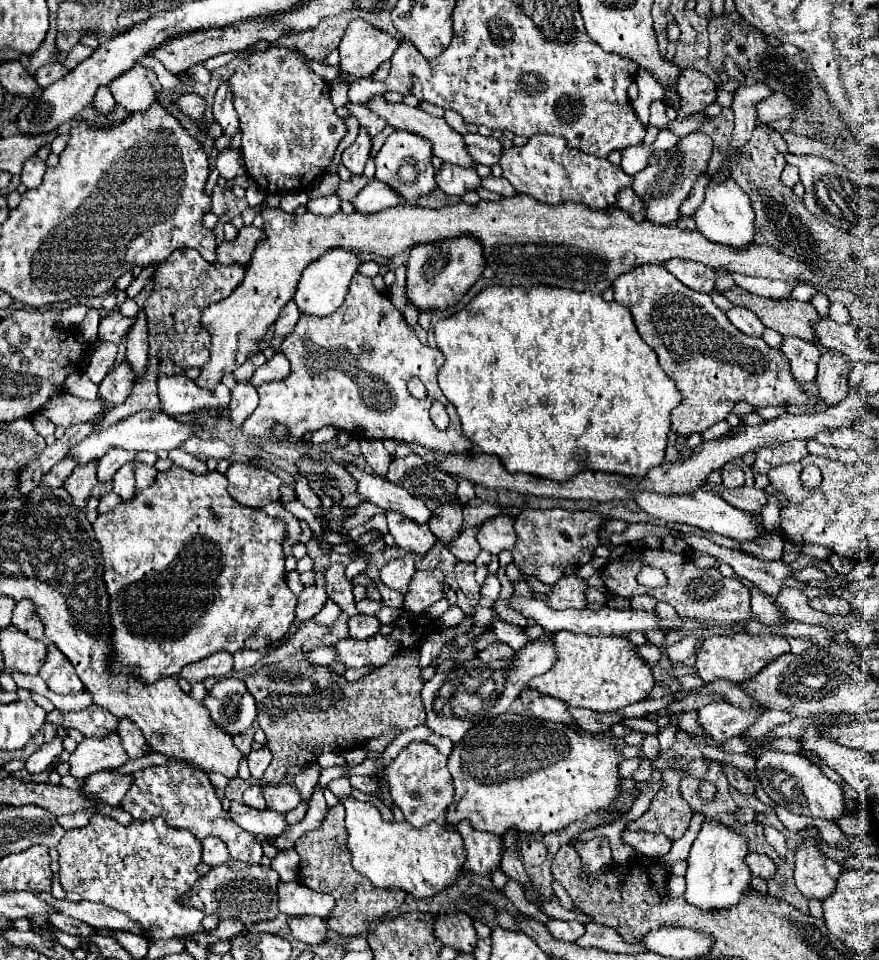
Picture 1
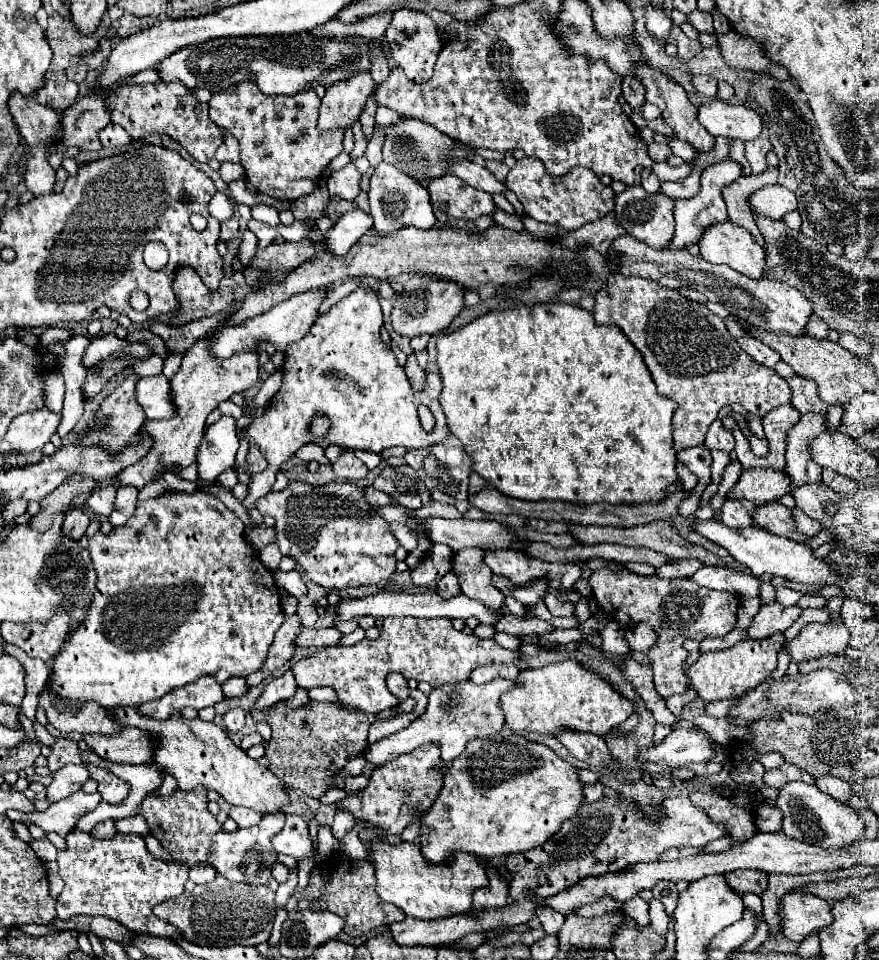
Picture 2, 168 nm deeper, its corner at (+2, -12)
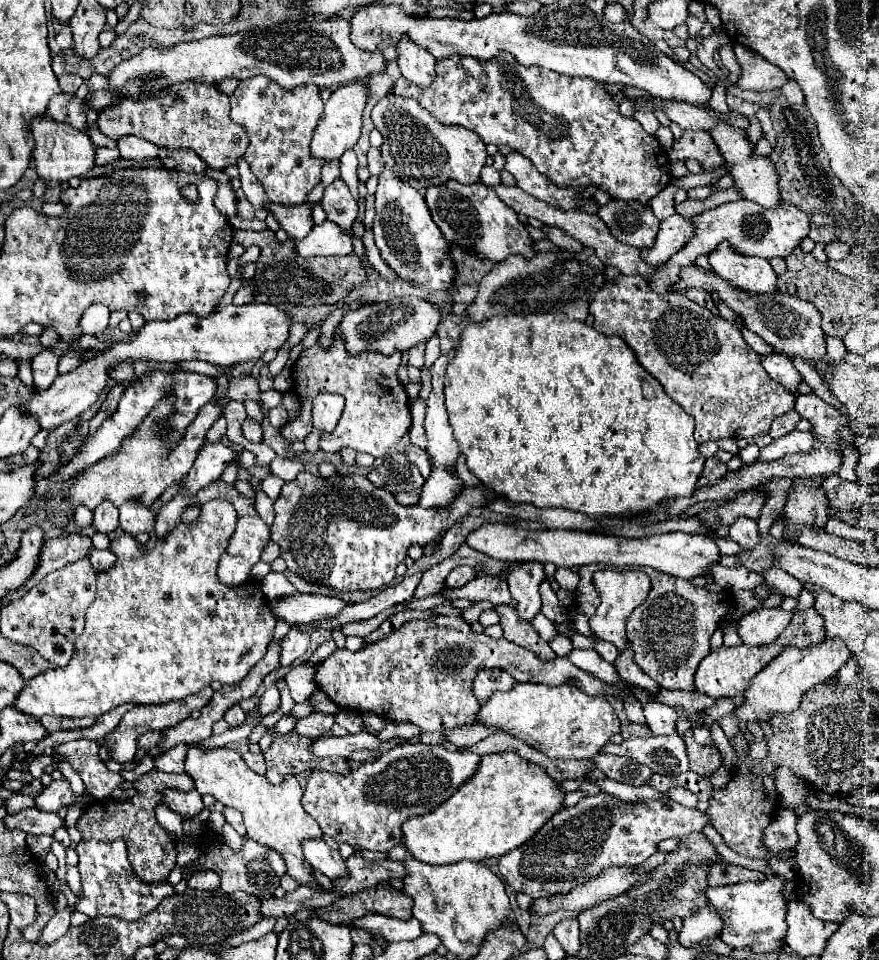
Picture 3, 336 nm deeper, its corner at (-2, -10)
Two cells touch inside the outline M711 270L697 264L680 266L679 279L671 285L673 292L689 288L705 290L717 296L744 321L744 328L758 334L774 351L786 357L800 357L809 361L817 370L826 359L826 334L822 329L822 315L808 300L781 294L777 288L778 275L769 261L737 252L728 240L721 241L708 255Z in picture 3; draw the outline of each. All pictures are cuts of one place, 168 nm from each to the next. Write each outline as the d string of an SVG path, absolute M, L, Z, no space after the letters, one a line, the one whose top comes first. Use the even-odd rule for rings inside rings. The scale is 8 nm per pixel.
M728 240L717 244L708 257L711 269L736 288L753 294L778 291L778 275L769 261L740 254Z
M697 264L680 266L679 279L671 285L673 292L684 292L689 288L705 290L717 296L744 321L744 328L758 334L774 351L786 357L800 357L809 361L817 370L820 363L826 359L826 334L822 329L822 315L817 307L808 300L797 296L781 294L781 292L764 292L753 294L743 288L736 288L733 283L718 276L713 269L705 270Z

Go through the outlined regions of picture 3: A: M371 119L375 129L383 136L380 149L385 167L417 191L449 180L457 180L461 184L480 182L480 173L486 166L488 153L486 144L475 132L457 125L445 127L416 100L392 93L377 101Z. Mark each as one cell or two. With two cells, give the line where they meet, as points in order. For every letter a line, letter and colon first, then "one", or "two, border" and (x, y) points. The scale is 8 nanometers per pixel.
A: one

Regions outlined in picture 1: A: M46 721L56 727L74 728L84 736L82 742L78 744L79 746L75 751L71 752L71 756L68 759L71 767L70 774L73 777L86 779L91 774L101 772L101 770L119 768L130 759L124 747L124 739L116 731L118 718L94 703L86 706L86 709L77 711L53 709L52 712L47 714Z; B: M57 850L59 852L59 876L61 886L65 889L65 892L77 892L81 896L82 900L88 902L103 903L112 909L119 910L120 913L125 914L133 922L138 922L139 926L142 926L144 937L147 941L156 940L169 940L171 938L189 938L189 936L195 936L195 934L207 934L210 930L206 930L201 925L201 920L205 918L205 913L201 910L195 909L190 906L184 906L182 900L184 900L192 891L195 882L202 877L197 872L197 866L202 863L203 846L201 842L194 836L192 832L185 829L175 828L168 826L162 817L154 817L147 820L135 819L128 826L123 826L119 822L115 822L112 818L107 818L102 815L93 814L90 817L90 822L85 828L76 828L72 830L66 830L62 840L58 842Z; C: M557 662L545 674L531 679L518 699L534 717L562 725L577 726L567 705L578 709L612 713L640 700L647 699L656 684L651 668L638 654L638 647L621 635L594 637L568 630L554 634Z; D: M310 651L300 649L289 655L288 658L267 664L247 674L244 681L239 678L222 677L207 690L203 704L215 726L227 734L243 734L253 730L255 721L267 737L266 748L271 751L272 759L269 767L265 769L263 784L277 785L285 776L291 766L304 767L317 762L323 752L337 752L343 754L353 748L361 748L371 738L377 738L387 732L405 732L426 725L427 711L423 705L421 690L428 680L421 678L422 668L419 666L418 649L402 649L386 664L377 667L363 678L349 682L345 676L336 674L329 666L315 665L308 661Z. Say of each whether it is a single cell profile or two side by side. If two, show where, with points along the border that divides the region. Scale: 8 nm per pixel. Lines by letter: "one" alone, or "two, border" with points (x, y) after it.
A: two, border (115, 731), (100, 737), (84, 737)
B: one
C: two, border (530, 685), (531, 688), (536, 689), (540, 693), (558, 697), (566, 705)
D: two, border (244, 681), (246, 688), (255, 701), (256, 720)

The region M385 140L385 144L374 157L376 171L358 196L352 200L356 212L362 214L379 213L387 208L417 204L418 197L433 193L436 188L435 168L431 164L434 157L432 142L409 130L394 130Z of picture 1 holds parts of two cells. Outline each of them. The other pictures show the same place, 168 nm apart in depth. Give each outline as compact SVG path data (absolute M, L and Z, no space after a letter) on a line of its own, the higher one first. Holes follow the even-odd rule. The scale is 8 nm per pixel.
M394 130L386 139L383 147L374 157L376 166L374 178L391 186L392 190L395 190L404 201L417 204L418 197L433 193L436 188L436 171L431 164L431 158L434 157L432 142L409 130Z
M378 178L370 179L367 186L352 200L355 211L362 214L379 213L387 208L407 203L408 201L404 201L391 186L379 181Z

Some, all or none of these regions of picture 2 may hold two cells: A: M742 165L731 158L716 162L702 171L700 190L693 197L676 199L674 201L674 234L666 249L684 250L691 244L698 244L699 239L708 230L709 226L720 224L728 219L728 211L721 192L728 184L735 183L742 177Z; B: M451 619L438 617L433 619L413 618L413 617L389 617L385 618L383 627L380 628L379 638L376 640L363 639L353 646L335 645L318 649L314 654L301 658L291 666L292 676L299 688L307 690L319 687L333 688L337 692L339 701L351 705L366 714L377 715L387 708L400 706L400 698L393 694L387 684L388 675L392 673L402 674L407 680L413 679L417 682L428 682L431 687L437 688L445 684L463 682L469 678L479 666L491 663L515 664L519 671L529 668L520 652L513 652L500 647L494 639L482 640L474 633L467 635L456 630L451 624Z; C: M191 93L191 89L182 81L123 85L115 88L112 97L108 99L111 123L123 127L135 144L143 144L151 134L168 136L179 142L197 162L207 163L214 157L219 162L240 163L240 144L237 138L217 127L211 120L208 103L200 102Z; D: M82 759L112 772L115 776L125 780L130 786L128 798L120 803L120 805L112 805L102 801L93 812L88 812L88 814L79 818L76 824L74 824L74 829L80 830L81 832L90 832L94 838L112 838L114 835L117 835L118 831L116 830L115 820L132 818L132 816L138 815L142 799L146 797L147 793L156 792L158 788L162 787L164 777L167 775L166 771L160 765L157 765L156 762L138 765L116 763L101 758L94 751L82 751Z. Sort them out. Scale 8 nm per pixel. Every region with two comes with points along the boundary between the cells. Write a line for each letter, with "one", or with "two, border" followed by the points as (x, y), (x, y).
A: one
B: one
C: two, border (222, 130), (224, 139), (217, 147), (214, 157)
D: two, border (114, 820), (111, 818), (103, 819), (90, 832)

